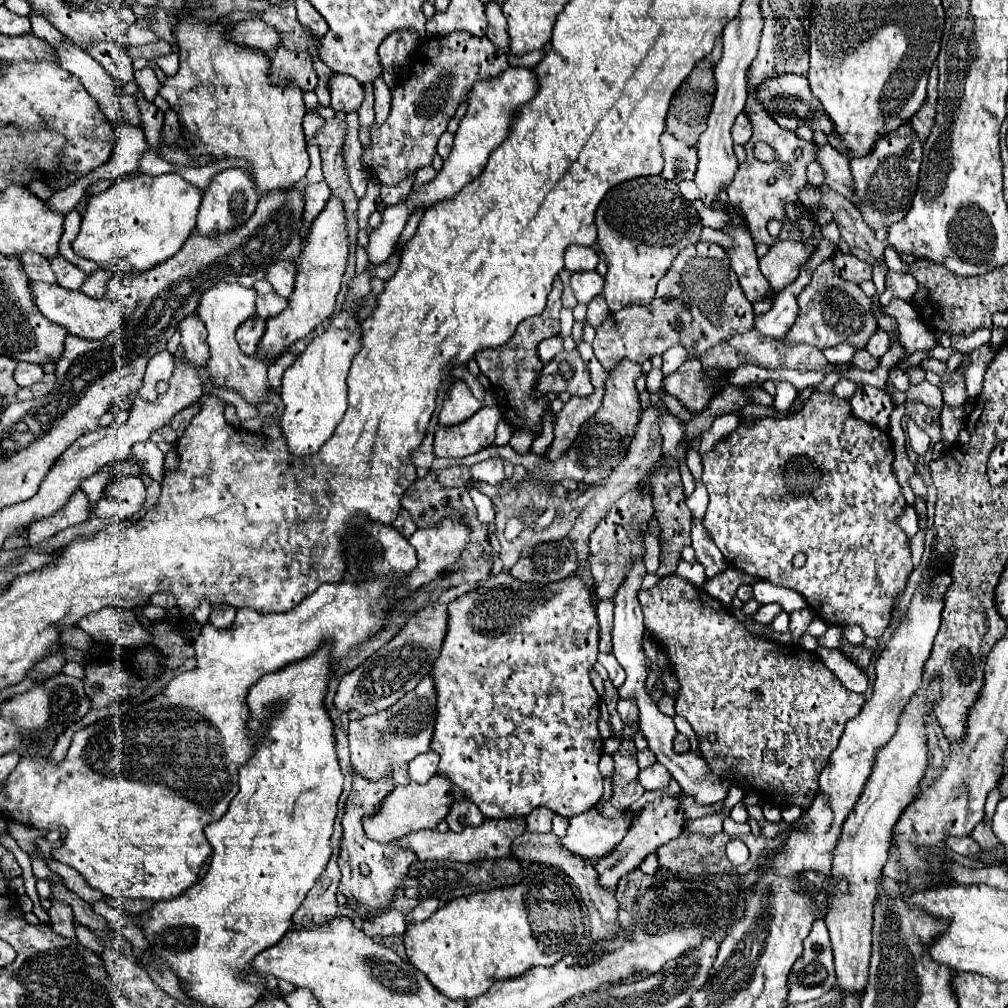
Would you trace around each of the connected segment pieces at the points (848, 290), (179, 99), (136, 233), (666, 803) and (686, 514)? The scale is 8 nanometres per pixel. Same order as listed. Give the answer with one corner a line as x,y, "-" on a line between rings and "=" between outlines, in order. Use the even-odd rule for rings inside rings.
826,257
826,261
812,273
812,281
798,295
798,307
800,311
796,323
782,339
786,345
808,343
812,347
826,349
838,343
852,343
862,349
878,329
872,317
872,301
856,283
846,281
834,273
832,257
=
186,9
180,13
174,35
178,39
180,47
180,69
174,77
166,77
160,89
160,97
168,101
168,105
178,113
178,119
182,123
182,137
188,141
186,153
192,159
208,155
214,163
224,157
236,157
246,159
248,167
244,167
246,173
250,173
256,191
260,197
268,195
274,189
292,189
298,181
306,177
306,171
310,167
310,157
306,151
306,139
302,133
302,119
306,115
302,91
294,85
288,85
286,89
274,87
268,81
268,67
270,59
250,47
238,47
226,39
228,23
200,23
194,21
=
180,175
118,179
104,193
88,199
88,209
82,217
80,233
72,241
72,249
78,257
96,261
110,275
148,271
180,251
196,227
200,201
200,191
=
664,797
664,799
656,799
652,803
648,803
634,819
634,823
630,825
626,837
622,839
620,845
616,845
616,849
604,857
596,861
596,871
598,871
598,879
600,879
600,887
608,887
608,891
616,891
616,885
622,877
626,877
628,873
632,873
634,869
638,869
640,861
646,859
650,853
654,853
658,849
658,845
668,843
670,839
678,837
682,833
684,827
684,813
678,807
678,799
672,797
=
666,457
666,465
658,469
658,473
652,477
652,491
654,491
654,505
656,505
656,517
658,523
662,527
660,533
660,547
662,547
662,555
660,555
660,567
658,567
658,575
666,577
676,573
678,561
682,557
682,549
690,547
690,523
692,523
692,515
686,507
686,495
682,489
682,481
680,481
680,473
678,473
678,463
670,457

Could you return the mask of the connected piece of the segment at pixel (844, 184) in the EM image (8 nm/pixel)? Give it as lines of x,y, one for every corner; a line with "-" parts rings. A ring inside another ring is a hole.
824,143
824,145
818,145
816,161
824,169
828,187
832,187
834,191
840,191
844,197
848,197
854,203
852,199
854,187
852,187
852,173
848,167
848,159
840,151
836,151
830,143

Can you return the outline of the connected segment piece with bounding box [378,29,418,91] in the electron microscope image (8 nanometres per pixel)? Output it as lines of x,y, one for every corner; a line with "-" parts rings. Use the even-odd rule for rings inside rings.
402,29
402,31
394,31
392,35
388,35
384,39
384,43
380,45
380,49
378,49
378,57
380,57
380,65
382,65
380,77
384,79
384,83
388,85
390,91
398,83
396,69
410,63
414,51
418,49
416,39
418,39
418,35
414,31

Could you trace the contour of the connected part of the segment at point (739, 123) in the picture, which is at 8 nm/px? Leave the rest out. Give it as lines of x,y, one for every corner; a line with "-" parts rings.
740,113
734,122
734,125
731,129
731,136
733,142
740,145
746,145
746,141
752,136
752,123
750,119
746,117
746,113

